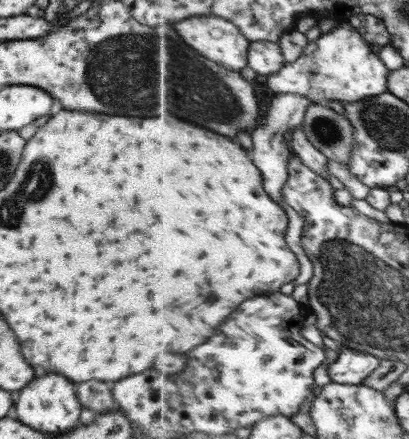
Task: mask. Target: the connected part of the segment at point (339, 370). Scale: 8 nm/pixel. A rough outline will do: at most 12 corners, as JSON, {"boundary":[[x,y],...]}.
{"boundary":[[342,345],[329,365],[334,383],[360,385],[380,358]]}

